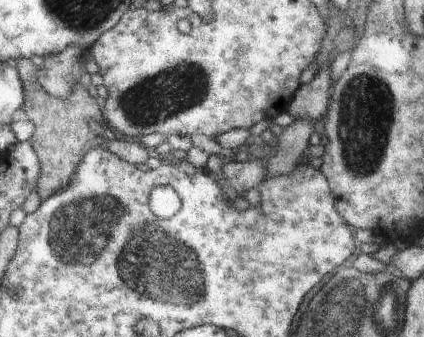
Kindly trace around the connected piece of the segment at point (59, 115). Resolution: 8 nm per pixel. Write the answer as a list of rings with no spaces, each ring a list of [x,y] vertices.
[[[18,59],[16,67],[24,91],[21,116],[29,118],[35,128],[29,143],[39,160],[41,175],[38,177],[35,191],[43,201],[70,182],[74,169],[90,149],[104,146],[106,141],[112,141],[117,136],[106,122],[95,97],[88,93],[85,80],[76,81],[71,93],[66,98],[59,99],[50,96],[39,85],[34,74],[37,68],[30,59]]]

